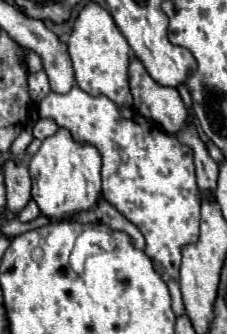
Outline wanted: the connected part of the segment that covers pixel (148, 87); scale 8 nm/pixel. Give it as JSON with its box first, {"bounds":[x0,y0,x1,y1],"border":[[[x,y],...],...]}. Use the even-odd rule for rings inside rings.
{"bounds":[130,58,188,134],"border":[[[132,58],[132,62],[130,62],[130,92],[134,96],[134,108],[142,116],[146,116],[150,122],[154,122],[156,126],[160,126],[164,132],[178,134],[184,128],[188,128],[188,112],[186,112],[186,106],[182,104],[182,98],[180,98],[178,90],[156,84],[150,78],[150,74],[144,70],[142,62],[136,60],[136,58]]]}

